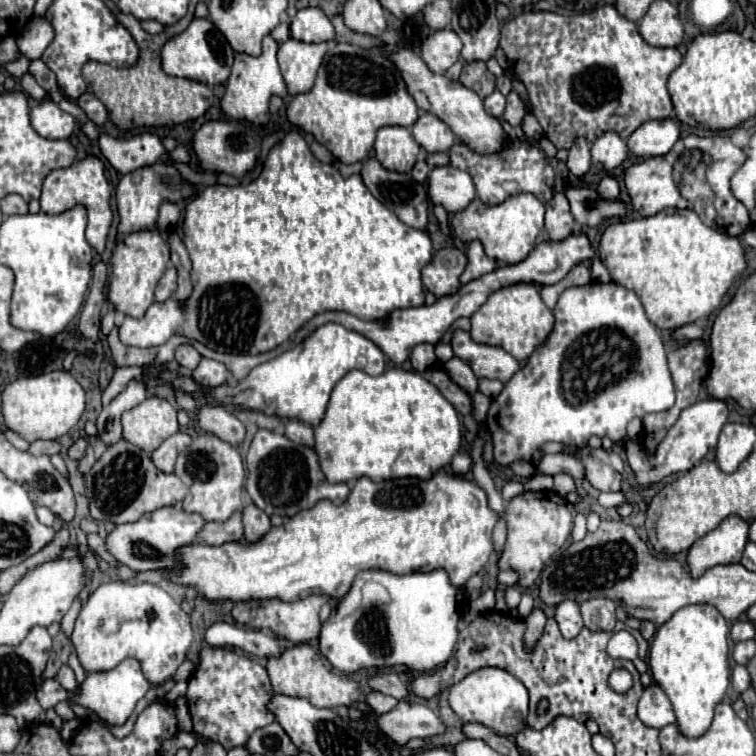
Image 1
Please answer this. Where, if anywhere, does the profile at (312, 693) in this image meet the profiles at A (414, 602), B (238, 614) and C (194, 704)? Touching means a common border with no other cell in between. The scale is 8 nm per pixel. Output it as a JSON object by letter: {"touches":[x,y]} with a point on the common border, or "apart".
{"A":{"touches":[331,666]},"B":{"touches":[300,644]},"C":{"touches":[268,678]}}

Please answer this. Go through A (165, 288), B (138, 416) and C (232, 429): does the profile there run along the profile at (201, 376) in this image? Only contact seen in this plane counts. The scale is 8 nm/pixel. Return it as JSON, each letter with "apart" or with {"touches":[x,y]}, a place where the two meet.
{"A":"apart","B":"apart","C":"apart"}

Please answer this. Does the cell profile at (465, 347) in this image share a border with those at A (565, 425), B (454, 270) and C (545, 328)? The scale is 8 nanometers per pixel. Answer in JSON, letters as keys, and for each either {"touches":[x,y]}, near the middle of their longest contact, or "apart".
{"A":{"touches":[513,375]},"B":"apart","C":{"touches":[495,346]}}

